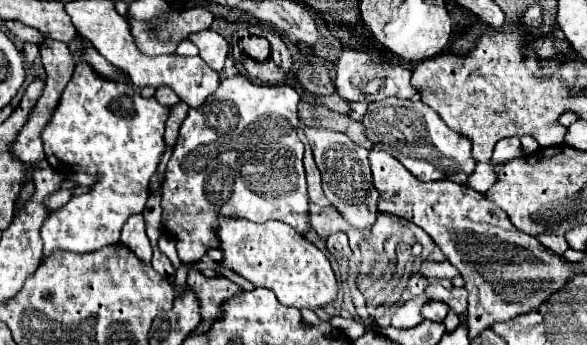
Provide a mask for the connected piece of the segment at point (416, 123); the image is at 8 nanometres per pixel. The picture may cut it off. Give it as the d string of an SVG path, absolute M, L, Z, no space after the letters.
M386 98L382 102L370 104L362 124L366 128L368 140L372 140L376 148L396 156L404 168L422 182L450 180L456 184L466 184L468 176L476 168L470 138L450 130L446 122L420 100Z

